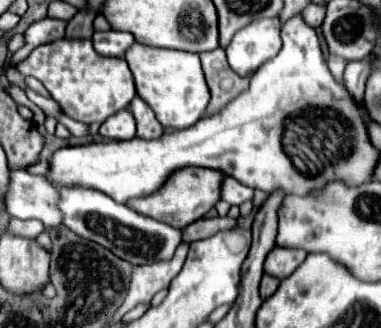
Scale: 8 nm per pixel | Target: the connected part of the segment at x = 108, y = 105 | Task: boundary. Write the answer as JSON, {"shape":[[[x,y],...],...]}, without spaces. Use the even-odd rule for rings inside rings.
{"shape":[[[61,38],[47,46],[39,46],[23,62],[19,62],[17,68],[21,74],[37,78],[59,104],[63,114],[85,124],[105,122],[109,116],[127,108],[137,94],[127,62],[123,58],[97,54],[91,40]]]}

